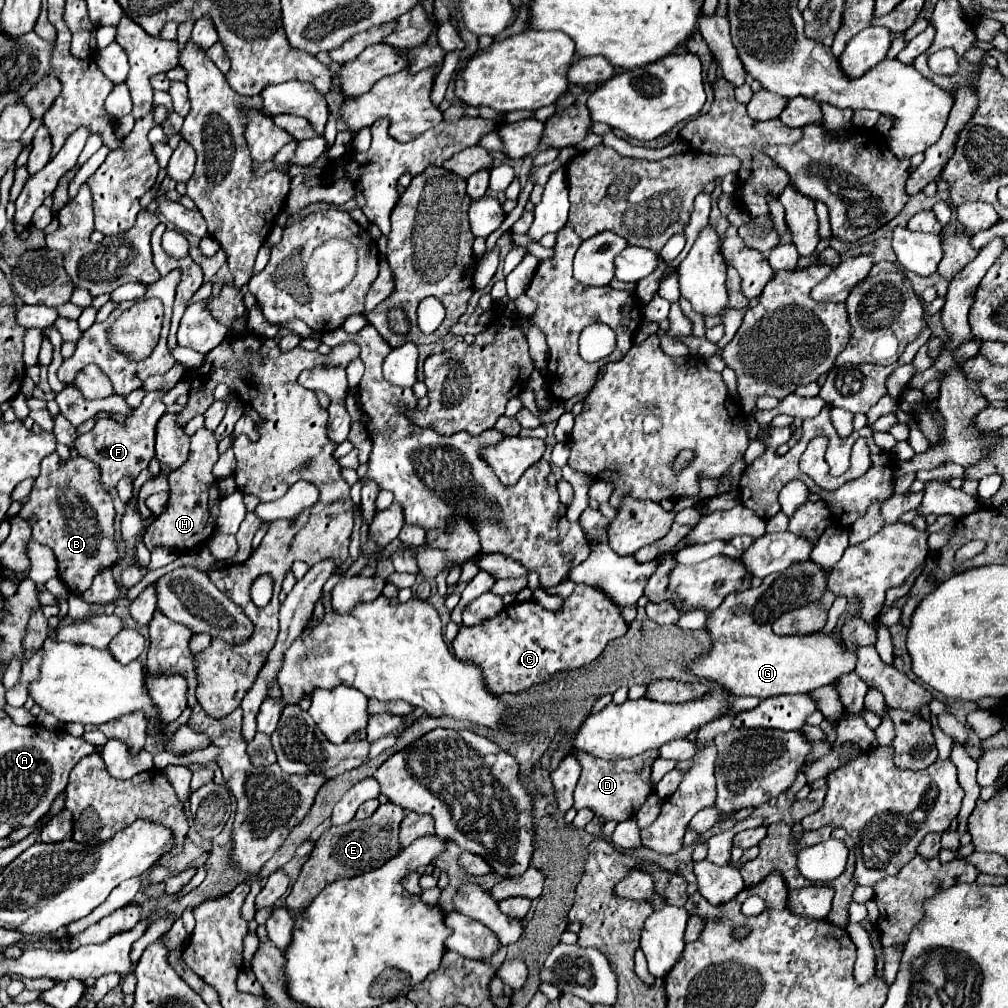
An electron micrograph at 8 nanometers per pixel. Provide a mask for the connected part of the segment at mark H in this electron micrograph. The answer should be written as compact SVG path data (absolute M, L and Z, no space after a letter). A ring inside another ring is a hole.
M200 428L190 438L190 456L188 462L182 464L176 472L168 476L170 484L170 500L164 512L156 518L154 524L148 526L144 534L144 542L148 548L152 546L168 546L178 552L190 552L198 546L202 546L214 532L218 506L220 506L220 492L218 492L218 480L212 476L212 466L218 460L218 442L214 434L208 428Z

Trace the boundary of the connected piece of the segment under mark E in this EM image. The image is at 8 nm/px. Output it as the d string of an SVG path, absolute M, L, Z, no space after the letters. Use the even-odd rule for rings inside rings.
M388 802L388 804L380 804L378 810L366 820L352 820L348 824L328 828L318 838L308 862L302 866L300 876L286 898L288 908L300 912L308 908L308 904L324 890L324 886L342 878L352 878L376 870L390 858L394 858L398 854L398 832L402 818L404 818L404 808Z

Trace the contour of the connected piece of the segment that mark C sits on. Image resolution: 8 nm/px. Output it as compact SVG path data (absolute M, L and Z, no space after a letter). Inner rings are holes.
M576 584L572 596L568 596L564 600L560 610L546 610L536 600L512 602L498 616L494 616L490 620L484 620L472 628L462 626L456 640L452 642L452 650L454 650L456 658L460 658L464 662L472 662L474 666L478 666L482 670L484 684L494 694L520 692L538 682L544 682L546 678L550 678L552 674L556 674L560 670L580 668L580 666L592 662L596 656L602 654L604 646L610 640L624 636L626 630L628 630L628 624L622 618L622 610L614 602L610 602L608 596L600 594L600 590L596 590L594 586Z

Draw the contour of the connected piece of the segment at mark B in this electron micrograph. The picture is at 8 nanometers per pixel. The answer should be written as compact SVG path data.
M56 452L46 456L40 476L34 480L30 500L20 508L18 516L24 520L36 516L32 538L54 552L58 560L58 578L72 594L82 594L100 570L122 562L118 540L114 538L112 498L100 484L100 468L82 456L74 456L68 462L62 462Z

